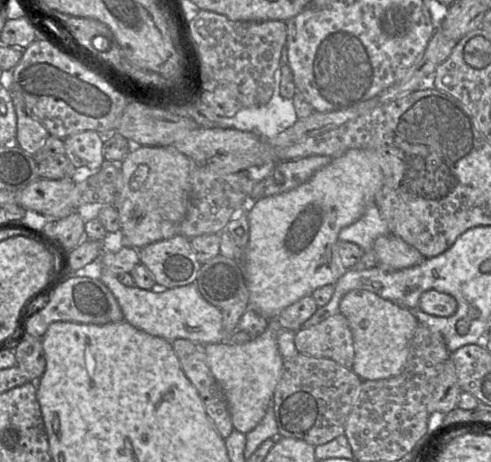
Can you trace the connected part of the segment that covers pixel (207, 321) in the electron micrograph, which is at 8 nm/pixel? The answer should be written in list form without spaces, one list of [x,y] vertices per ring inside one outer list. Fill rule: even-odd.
[[[103,268],[100,280],[117,299],[124,320],[153,336],[162,337],[170,342],[183,338],[207,345],[224,343],[232,334],[224,329],[222,312],[202,296],[196,282],[172,289],[145,290],[137,286],[123,285],[117,275]]]

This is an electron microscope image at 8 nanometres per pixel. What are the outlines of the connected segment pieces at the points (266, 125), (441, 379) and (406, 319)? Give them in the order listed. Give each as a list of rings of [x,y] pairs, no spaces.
[[[278,84],[269,102],[262,106],[244,107],[233,117],[223,117],[216,128],[253,132],[270,139],[292,126],[298,119],[292,99],[280,95]]]
[[[448,359],[438,375],[437,385],[427,403],[428,413],[447,414],[456,409],[461,393],[462,389],[458,383],[455,364],[451,359]]]
[[[362,289],[345,294],[339,310],[347,319],[353,336],[353,372],[362,381],[384,380],[400,375],[407,364],[411,341],[419,325],[410,310]]]

